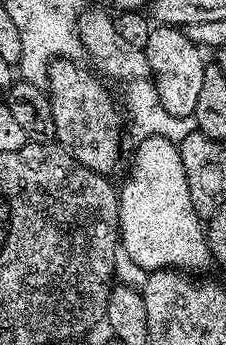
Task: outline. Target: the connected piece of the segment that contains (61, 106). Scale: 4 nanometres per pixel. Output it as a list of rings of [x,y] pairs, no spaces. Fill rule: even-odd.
[[[57,62],[49,70],[46,80],[46,90],[48,98],[52,100],[54,113],[55,142],[67,147],[77,163],[107,176],[120,159],[120,119],[116,116],[116,107],[111,97],[104,92],[105,84],[91,70],[83,71],[68,63],[71,62]]]

